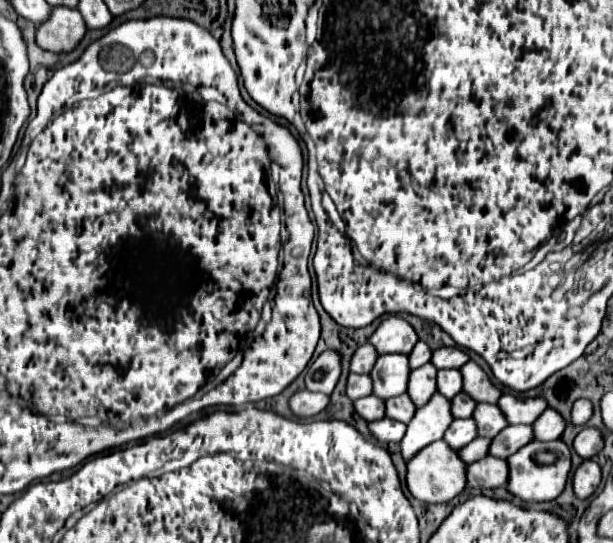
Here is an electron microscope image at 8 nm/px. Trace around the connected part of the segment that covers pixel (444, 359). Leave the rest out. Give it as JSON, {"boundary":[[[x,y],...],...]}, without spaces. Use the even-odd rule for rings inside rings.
{"boundary":[[[441,347],[441,349],[435,349],[431,355],[431,363],[437,369],[459,369],[467,361],[469,357],[457,347]]]}

